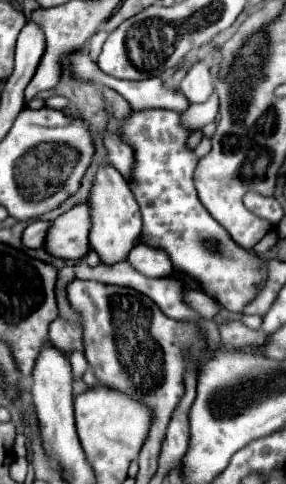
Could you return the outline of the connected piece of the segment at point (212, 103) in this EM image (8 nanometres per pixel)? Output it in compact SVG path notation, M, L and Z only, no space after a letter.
M217 93L210 97L208 103L202 105L190 105L184 113L180 113L180 123L186 131L200 131L204 125L214 121L219 111L219 98Z

